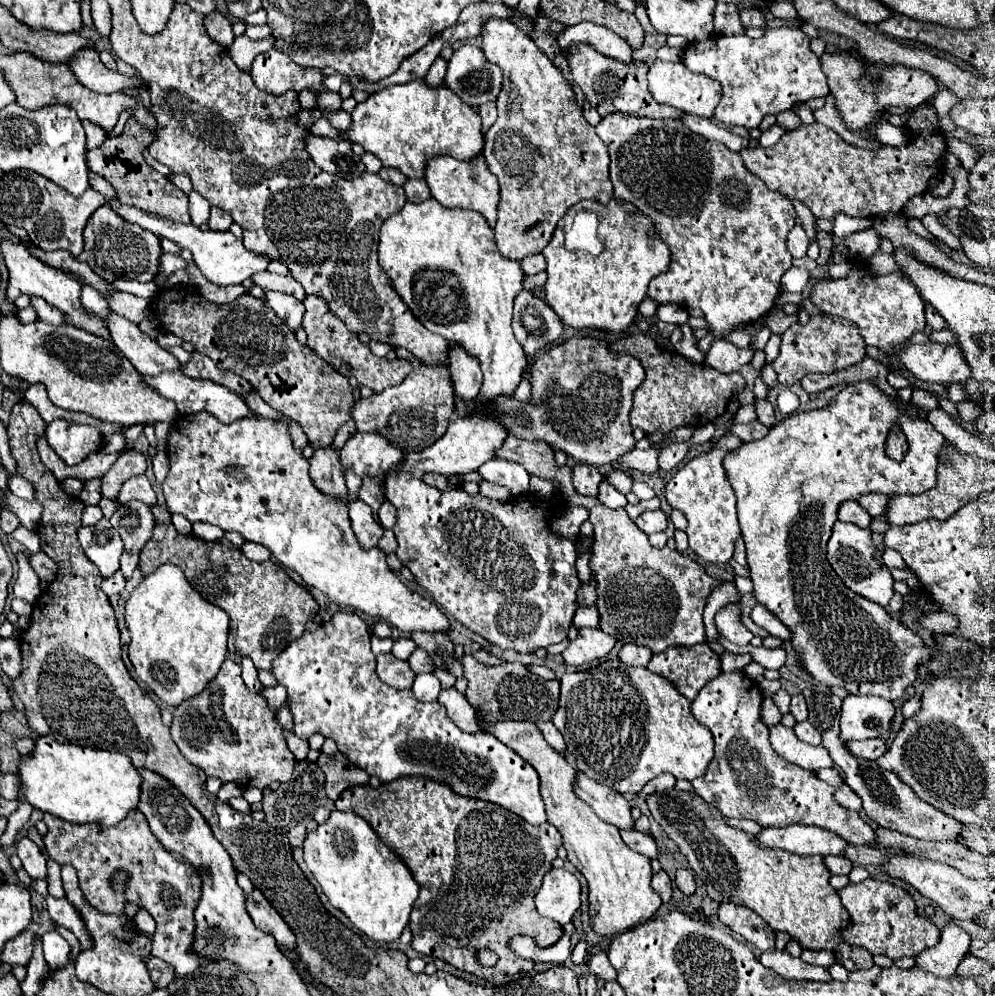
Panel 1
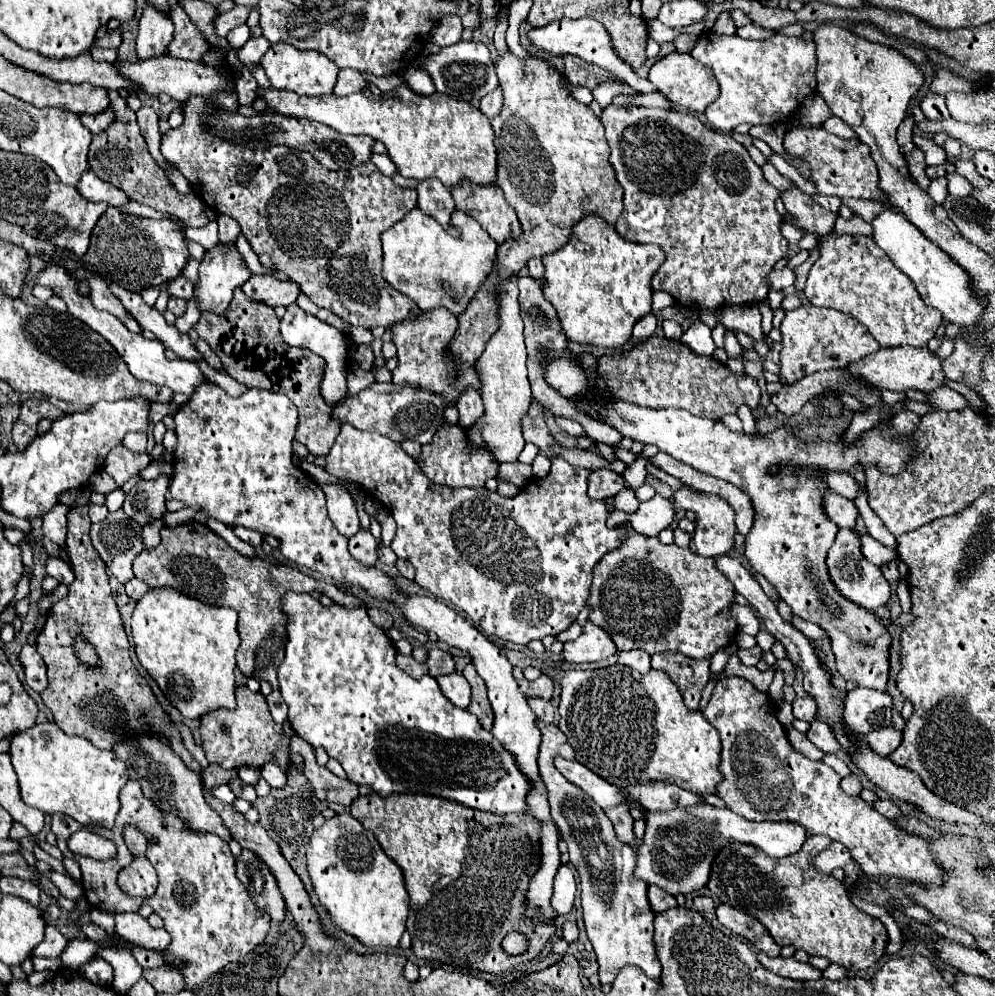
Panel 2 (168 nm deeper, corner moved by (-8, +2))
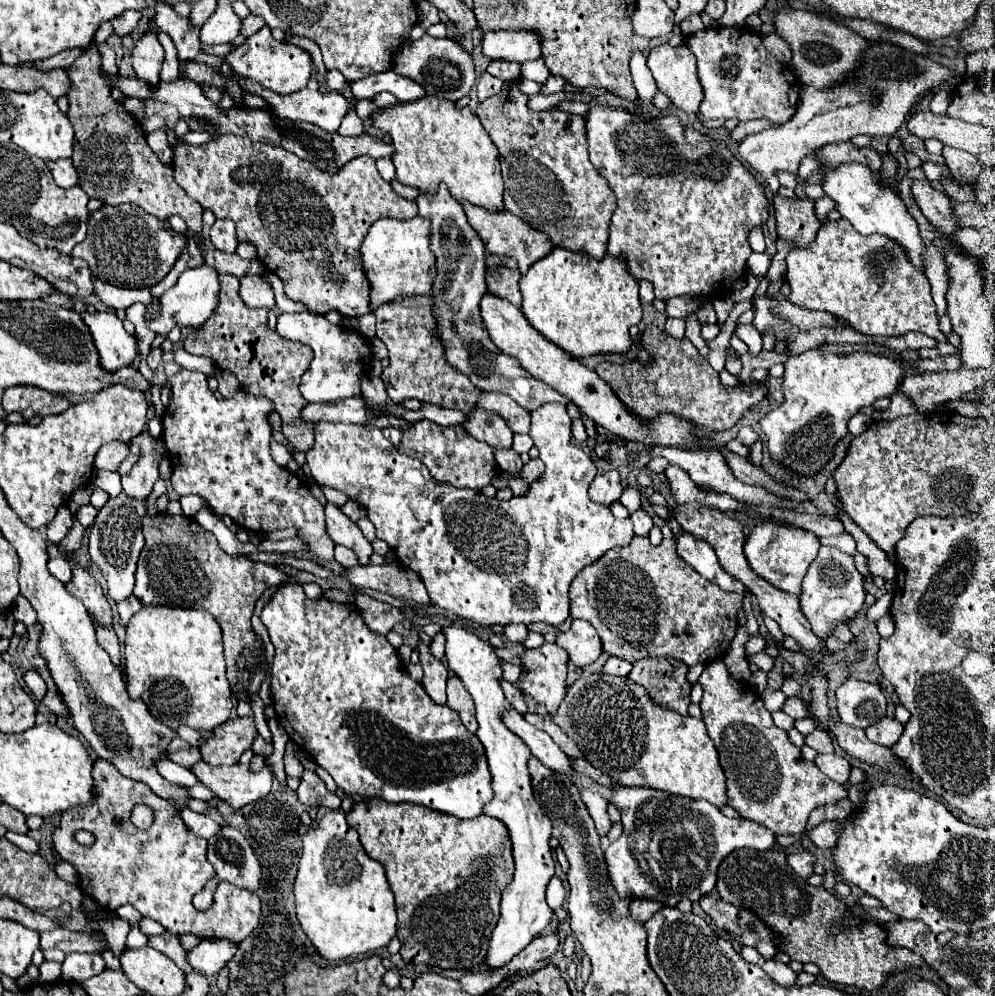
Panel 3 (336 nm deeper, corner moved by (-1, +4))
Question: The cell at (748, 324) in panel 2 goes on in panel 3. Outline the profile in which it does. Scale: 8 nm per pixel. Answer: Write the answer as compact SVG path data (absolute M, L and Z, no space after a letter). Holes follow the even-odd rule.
M741 325L741 327L737 327L735 333L737 333L739 339L749 347L749 353L753 353L753 355L761 353L761 345L763 345L762 336L757 335L757 331L753 331L751 325Z

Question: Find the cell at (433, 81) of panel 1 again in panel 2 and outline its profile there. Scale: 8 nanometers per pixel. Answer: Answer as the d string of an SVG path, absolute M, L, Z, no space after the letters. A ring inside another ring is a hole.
M408 67L404 71L404 83L406 85L412 85L412 89L416 89L416 93L424 93L424 95L436 93L436 87L434 87L432 77L426 71L416 69L416 67Z

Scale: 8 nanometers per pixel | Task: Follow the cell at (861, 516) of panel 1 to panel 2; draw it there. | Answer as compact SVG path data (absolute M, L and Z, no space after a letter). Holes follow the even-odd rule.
M830 491L828 499L824 499L824 507L828 509L828 517L832 517L838 527L856 527L856 519L860 517L860 513L854 501Z

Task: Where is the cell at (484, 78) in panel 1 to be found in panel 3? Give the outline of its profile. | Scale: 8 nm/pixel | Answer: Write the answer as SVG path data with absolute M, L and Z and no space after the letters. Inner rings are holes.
M423 35L421 39L413 41L411 45L403 45L397 49L395 59L391 69L397 75L409 77L411 81L419 83L429 95L441 95L443 99L457 101L463 95L469 95L469 89L475 81L475 71L473 71L473 59L467 55L457 39L435 39L431 35Z

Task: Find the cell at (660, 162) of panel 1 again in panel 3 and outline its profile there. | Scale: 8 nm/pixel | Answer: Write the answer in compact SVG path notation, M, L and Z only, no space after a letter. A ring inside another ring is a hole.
M609 107L593 109L587 115L585 129L589 159L617 195L607 253L623 257L635 279L651 281L657 299L671 299L677 295L729 295L731 285L745 273L745 261L751 255L747 235L751 227L763 225L769 215L763 187L733 159L729 145L683 127L673 115L645 119Z

